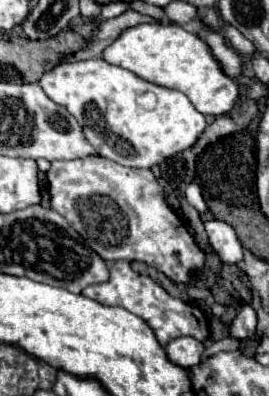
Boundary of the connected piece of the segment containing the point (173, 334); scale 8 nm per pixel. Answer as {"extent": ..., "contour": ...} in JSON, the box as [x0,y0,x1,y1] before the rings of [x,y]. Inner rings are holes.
{"extent":[81,261,209,347],"contour":[[[115,261],[115,265],[109,269],[109,281],[105,283],[97,283],[97,285],[89,285],[81,291],[81,295],[103,303],[103,305],[117,305],[123,307],[127,311],[131,311],[133,315],[141,317],[143,321],[149,323],[149,327],[155,331],[159,343],[165,347],[167,343],[171,343],[177,337],[195,337],[197,341],[205,341],[209,337],[209,327],[205,325],[203,313],[187,303],[183,303],[181,299],[171,297],[159,283],[155,283],[151,277],[139,275],[131,269],[131,265],[127,261]]]}

